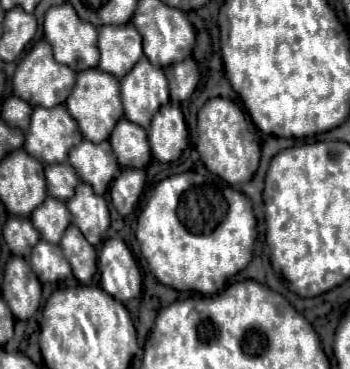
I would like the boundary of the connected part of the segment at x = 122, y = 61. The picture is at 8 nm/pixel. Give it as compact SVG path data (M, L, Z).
M131 22L126 25L102 25L98 27L98 49L102 55L98 69L112 73L116 77L124 77L134 67L134 63L142 57L142 39Z

